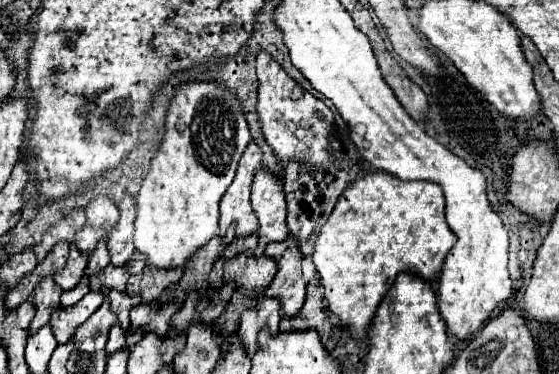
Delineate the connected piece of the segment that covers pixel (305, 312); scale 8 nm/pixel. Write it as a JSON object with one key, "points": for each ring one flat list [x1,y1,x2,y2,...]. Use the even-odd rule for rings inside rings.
{"points":[[317,279,309,281,307,285,307,295,305,295,305,303,301,307,301,311,291,317,291,319,281,319,279,331,287,333,287,331,307,331,313,329,321,335,321,343,327,351,333,351,337,345,337,337,333,335,333,325,323,309,323,291,317,283]]}

